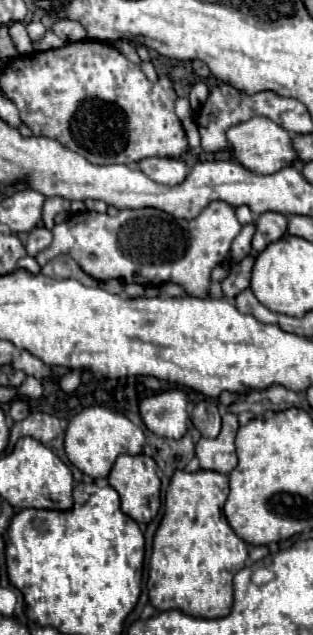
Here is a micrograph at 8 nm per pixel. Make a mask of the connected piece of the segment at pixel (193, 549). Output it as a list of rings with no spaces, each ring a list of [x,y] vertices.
[[[177,470],[171,476],[165,514],[153,538],[149,562],[149,602],[155,610],[181,610],[197,618],[223,618],[233,606],[233,576],[245,568],[247,544],[231,530],[223,516],[229,478],[213,472]]]

